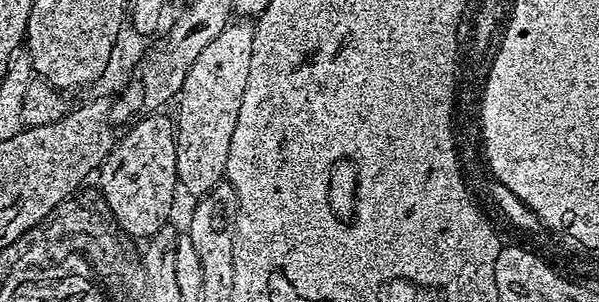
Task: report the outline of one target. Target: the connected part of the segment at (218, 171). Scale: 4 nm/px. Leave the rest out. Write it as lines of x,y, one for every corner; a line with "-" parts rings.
230,21
223,33
219,33
219,37
215,37
199,57
195,57
191,69
185,74
181,94
175,103
177,179
178,184
195,197
204,195
226,176
227,153
231,153
235,121
239,121
243,93
247,93
249,88
254,45
254,24

